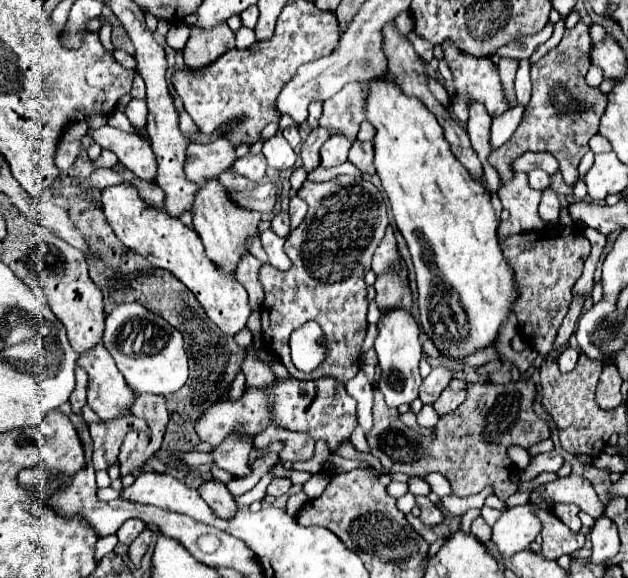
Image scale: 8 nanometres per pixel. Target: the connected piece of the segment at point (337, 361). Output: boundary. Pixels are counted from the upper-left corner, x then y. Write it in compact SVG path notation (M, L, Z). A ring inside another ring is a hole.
M334 177L326 183L310 183L300 187L298 197L308 203L308 213L304 221L288 235L286 239L286 253L292 259L292 269L286 273L280 273L272 269L270 265L262 265L260 269L260 281L266 291L266 299L262 305L262 337L266 347L278 355L282 365L290 371L292 377L296 379L320 379L320 377L332 377L336 381L348 381L352 379L358 369L360 369L360 349L362 341L366 335L366 311L368 311L368 301L366 301L366 283L364 275L370 271L370 261L374 255L374 249L384 237L386 225L388 225L388 215L386 215L386 203L382 199L382 193L374 189L374 185L368 185L368 193L364 187L366 179L354 179L354 177ZM306 321L316 321L326 337L328 343L328 355L324 363L312 371L312 373L302 373L292 365L290 359L290 347L288 339L290 333L302 327Z

